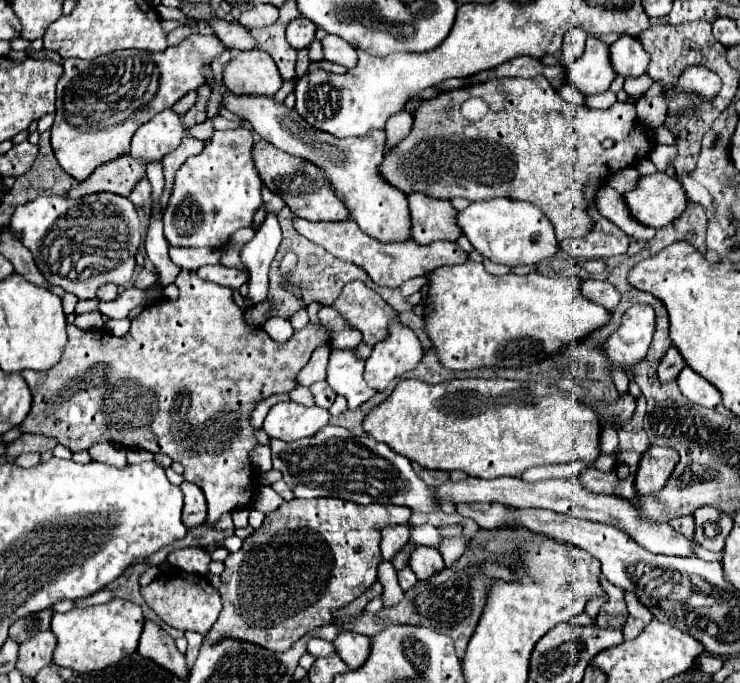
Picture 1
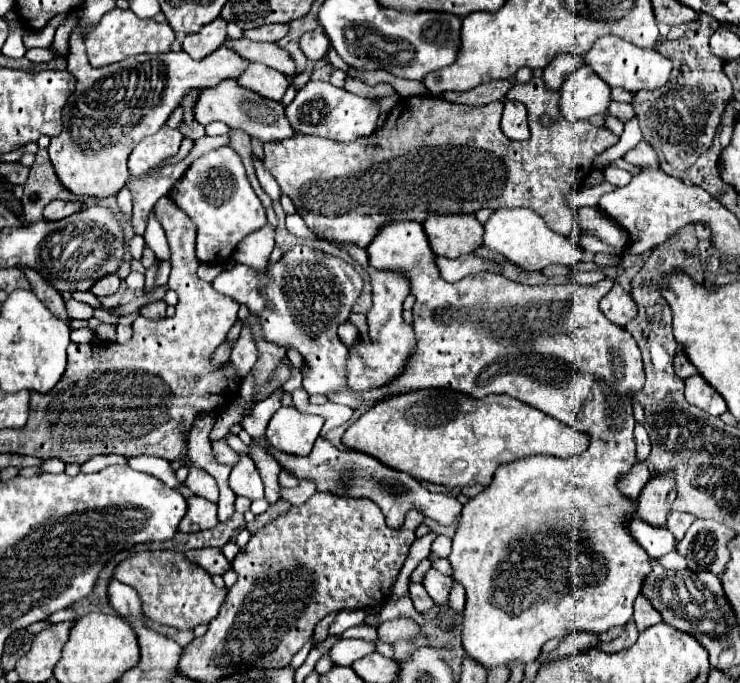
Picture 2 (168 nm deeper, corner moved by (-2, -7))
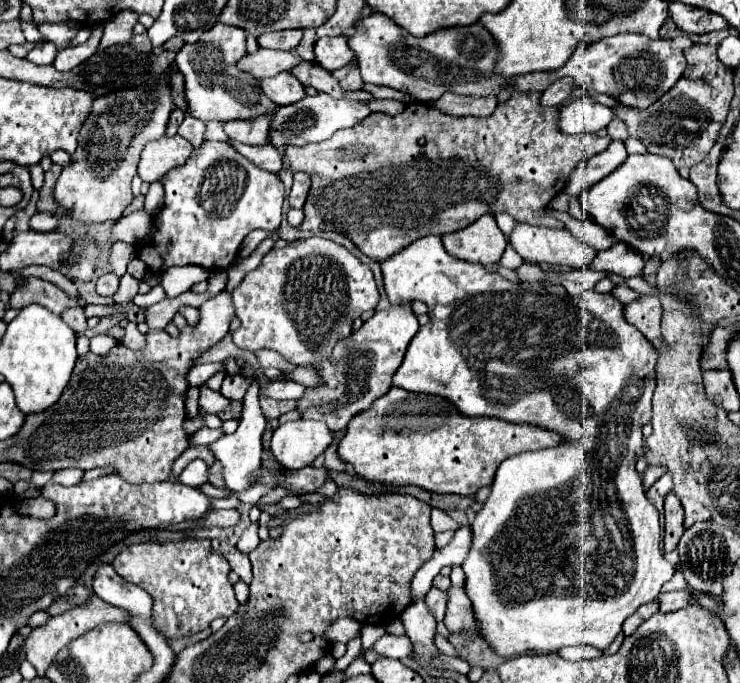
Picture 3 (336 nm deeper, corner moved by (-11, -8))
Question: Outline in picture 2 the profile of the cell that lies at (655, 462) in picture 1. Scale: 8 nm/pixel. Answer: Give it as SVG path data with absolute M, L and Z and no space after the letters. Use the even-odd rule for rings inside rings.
M655 473L637 499L637 515L651 525L665 525L671 503L677 497L675 473Z

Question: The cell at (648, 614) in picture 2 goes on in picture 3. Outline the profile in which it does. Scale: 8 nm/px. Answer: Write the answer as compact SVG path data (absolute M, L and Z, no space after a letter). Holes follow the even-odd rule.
M680 590L680 592L660 594L658 598L660 598L660 612L674 612L688 606L692 600L692 594L688 590Z

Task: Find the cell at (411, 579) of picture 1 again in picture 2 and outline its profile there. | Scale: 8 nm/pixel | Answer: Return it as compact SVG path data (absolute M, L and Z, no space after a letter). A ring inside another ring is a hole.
M411 583L411 585L409 585L409 595L411 595L411 601L413 601L413 605L415 605L415 609L417 609L419 613L429 611L429 609L433 607L431 597L425 593L425 587L423 587L421 583Z

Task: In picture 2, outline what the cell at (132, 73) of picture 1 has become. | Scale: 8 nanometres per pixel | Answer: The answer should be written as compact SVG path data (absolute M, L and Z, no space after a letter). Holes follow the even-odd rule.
M81 9L73 11L73 17L77 25L69 37L67 71L73 73L77 85L63 107L63 131L51 137L49 157L59 181L75 195L111 197L117 195L129 179L127 157L135 149L135 143L159 131L191 89L207 89L223 79L237 79L245 71L245 59L227 47L219 47L199 61L191 59L185 51L161 55L143 53L95 69L85 55Z

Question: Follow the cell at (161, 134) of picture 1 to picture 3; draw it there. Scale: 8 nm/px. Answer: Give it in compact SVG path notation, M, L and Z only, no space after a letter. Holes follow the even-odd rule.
M162 136L160 140L148 142L142 150L142 158L138 164L138 176L144 182L160 180L168 170L182 166L192 152L192 144L182 136Z

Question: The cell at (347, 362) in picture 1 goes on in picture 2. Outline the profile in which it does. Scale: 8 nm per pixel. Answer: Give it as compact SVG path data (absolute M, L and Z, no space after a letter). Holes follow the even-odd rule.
M295 245L277 261L277 265L269 267L265 271L265 275L257 273L255 269L251 269L247 265L235 265L233 269L219 273L211 285L217 293L227 295L227 297L235 299L237 303L247 305L249 311L261 319L263 339L273 341L273 343L281 343L285 347L293 347L307 359L311 371L303 379L303 389L309 395L339 393L339 391L351 389L347 385L347 371L345 371L349 349L339 341L337 327L349 319L351 307L363 289L363 281L361 281L361 275L349 263L345 263L339 257L327 255L323 251L317 251L317 249L311 249L305 245Z

